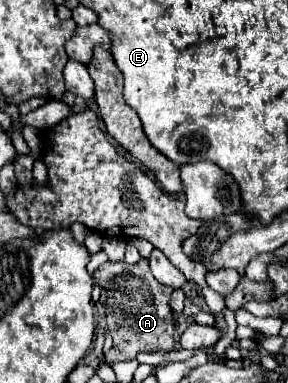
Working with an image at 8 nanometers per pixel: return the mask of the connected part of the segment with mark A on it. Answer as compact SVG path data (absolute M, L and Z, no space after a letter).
M145 258L137 264L125 262L105 262L93 272L95 284L101 282L101 298L99 302L105 308L109 334L113 338L113 348L105 354L107 362L125 362L133 360L139 352L155 352L155 350L173 350L173 310L169 308L169 298L173 288L159 284Z

